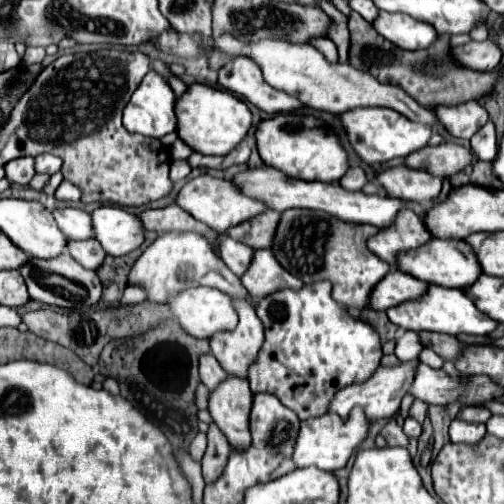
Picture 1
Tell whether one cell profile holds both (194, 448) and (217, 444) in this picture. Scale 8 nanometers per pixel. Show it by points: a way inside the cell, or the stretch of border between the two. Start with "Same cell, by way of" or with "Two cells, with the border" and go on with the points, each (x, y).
Two cells, with the border (201, 462), (207, 448), (206, 433)

